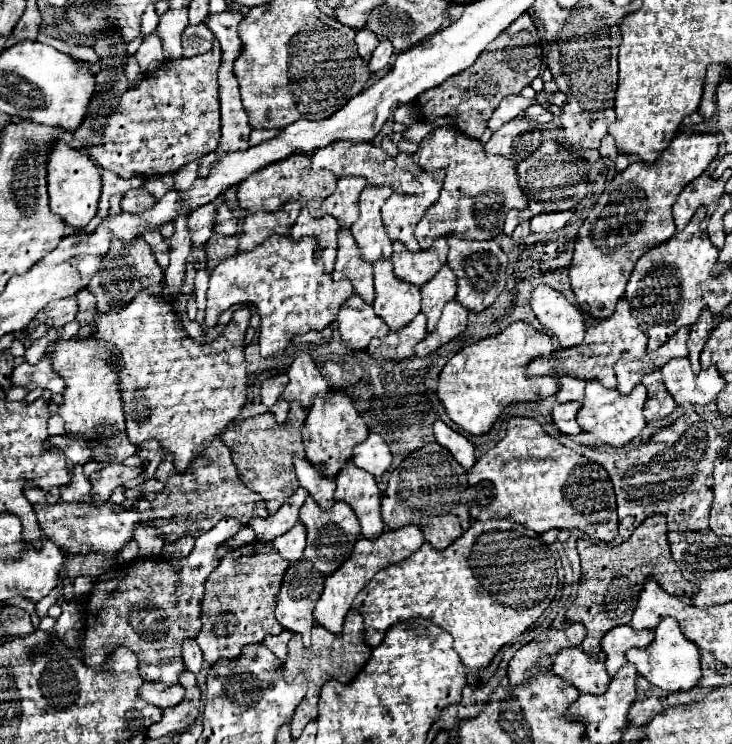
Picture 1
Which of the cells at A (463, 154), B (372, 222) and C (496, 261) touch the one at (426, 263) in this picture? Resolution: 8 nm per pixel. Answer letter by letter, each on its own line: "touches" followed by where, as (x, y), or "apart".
A: touches (432, 243)
B: touches (391, 249)
C: touches (448, 249)

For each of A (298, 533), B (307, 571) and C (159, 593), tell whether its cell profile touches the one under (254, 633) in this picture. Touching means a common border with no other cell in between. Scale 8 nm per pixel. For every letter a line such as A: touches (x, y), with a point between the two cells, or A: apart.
A: touches (279, 553)
B: touches (277, 598)
C: touches (203, 599)

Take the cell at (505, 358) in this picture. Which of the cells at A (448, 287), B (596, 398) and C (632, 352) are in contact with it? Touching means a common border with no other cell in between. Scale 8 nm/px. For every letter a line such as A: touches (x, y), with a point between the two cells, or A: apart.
A: apart
B: apart
C: touches (538, 375)

